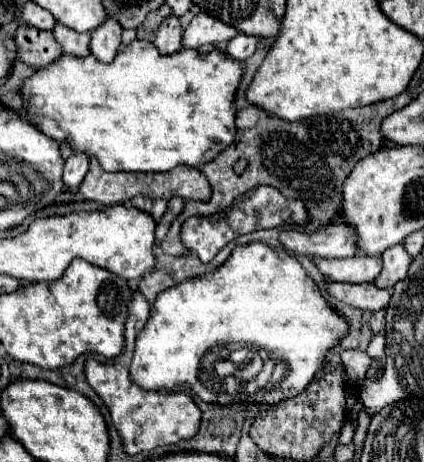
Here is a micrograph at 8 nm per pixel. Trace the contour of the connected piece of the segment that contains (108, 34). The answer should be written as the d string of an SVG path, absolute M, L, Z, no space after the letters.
M107 19L103 25L99 25L93 31L93 39L91 39L91 53L103 61L103 63L111 63L111 59L117 53L117 47L121 45L121 27L119 23L115 23L115 19Z

